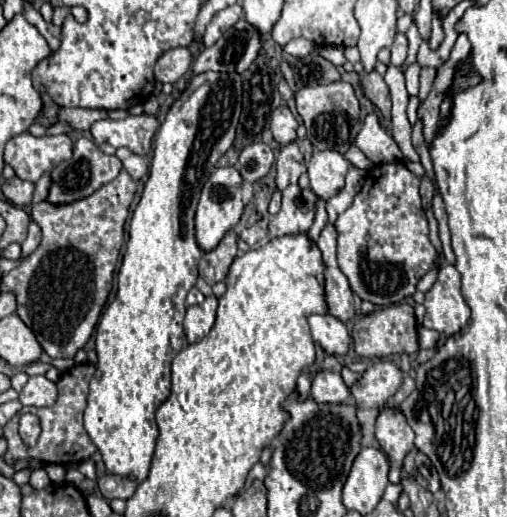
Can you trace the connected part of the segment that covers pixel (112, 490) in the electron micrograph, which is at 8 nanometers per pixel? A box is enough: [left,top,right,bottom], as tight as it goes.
[98,475,138,501]

